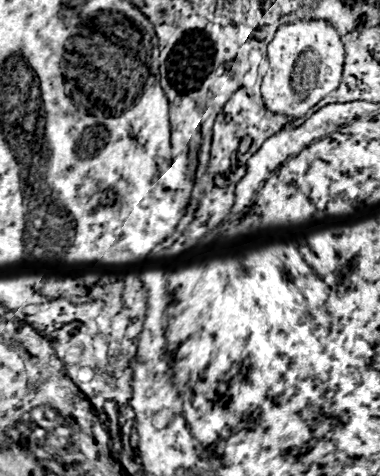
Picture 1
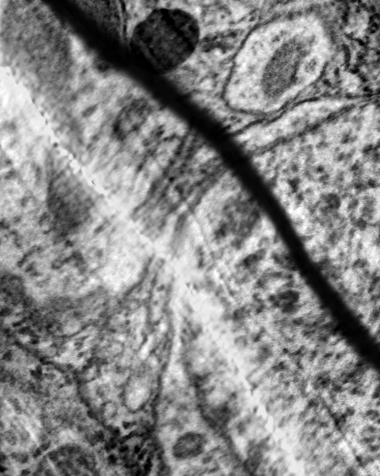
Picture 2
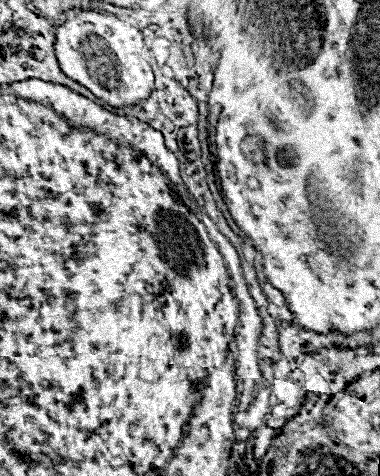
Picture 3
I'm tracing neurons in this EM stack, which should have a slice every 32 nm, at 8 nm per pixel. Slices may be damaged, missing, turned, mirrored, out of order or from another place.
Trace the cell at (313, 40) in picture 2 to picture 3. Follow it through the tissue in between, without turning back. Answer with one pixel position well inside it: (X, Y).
(97, 50)

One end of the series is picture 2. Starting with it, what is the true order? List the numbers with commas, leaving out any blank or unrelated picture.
2, 1, 3

